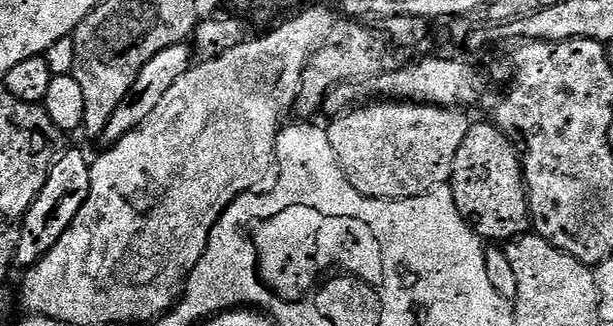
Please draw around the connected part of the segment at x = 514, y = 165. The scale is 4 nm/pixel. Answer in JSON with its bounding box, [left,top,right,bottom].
[451,121,530,240]

